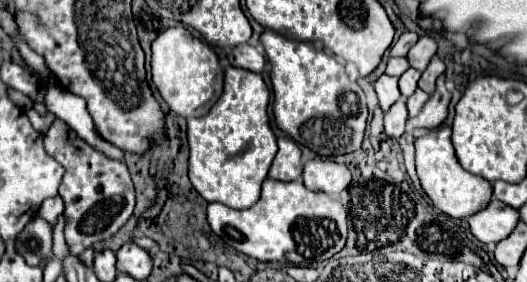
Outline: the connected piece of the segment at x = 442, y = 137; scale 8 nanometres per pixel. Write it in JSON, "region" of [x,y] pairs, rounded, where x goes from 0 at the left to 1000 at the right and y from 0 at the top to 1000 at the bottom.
{"region":[[[831,450],[812,465],[808,479],[789,493],[789,606],[801,649],[801,670],[820,706],[824,734],[831,734],[839,755],[854,770],[884,770],[899,762],[911,741],[918,741],[934,706],[934,649],[926,649],[915,628],[892,621],[877,585],[869,578],[861,550],[861,521],[854,500],[858,457],[854,450]]]}

